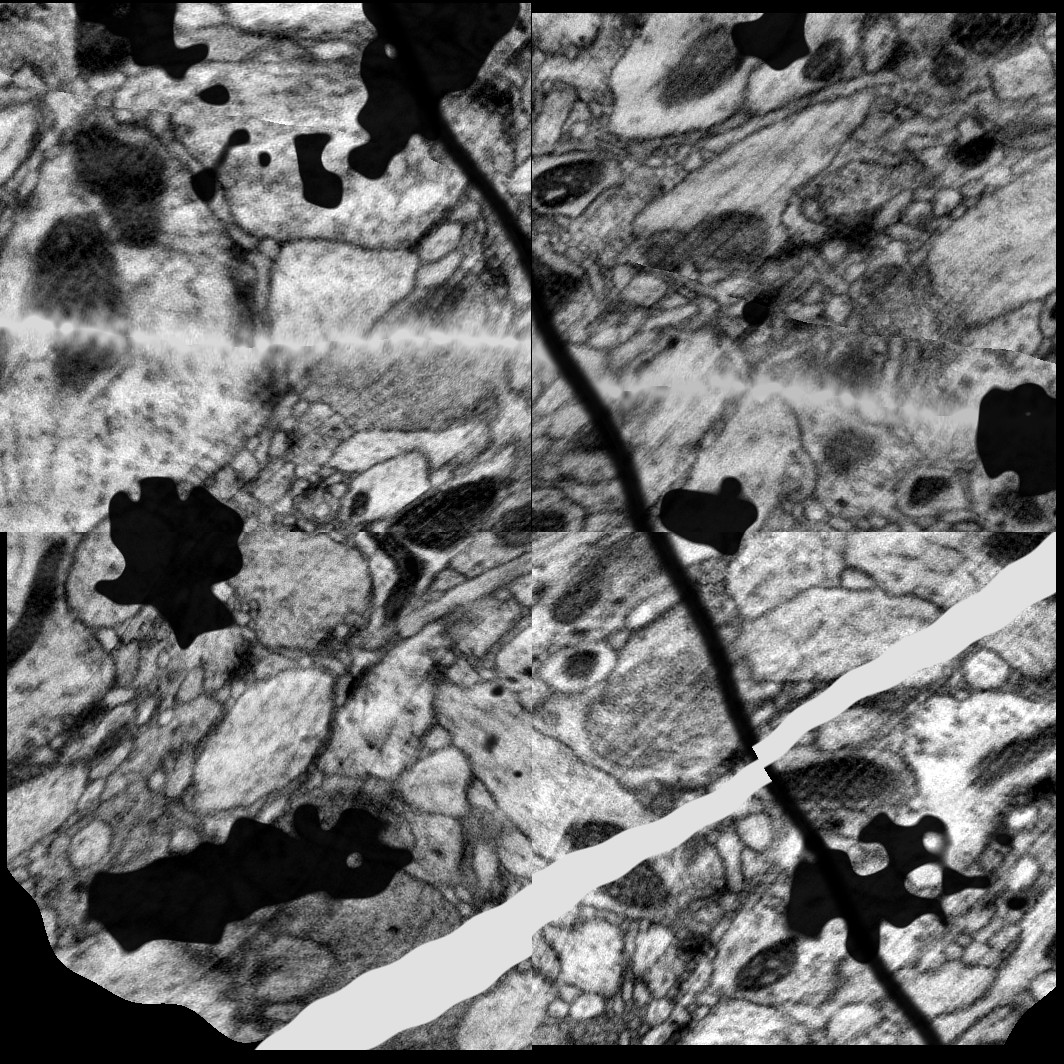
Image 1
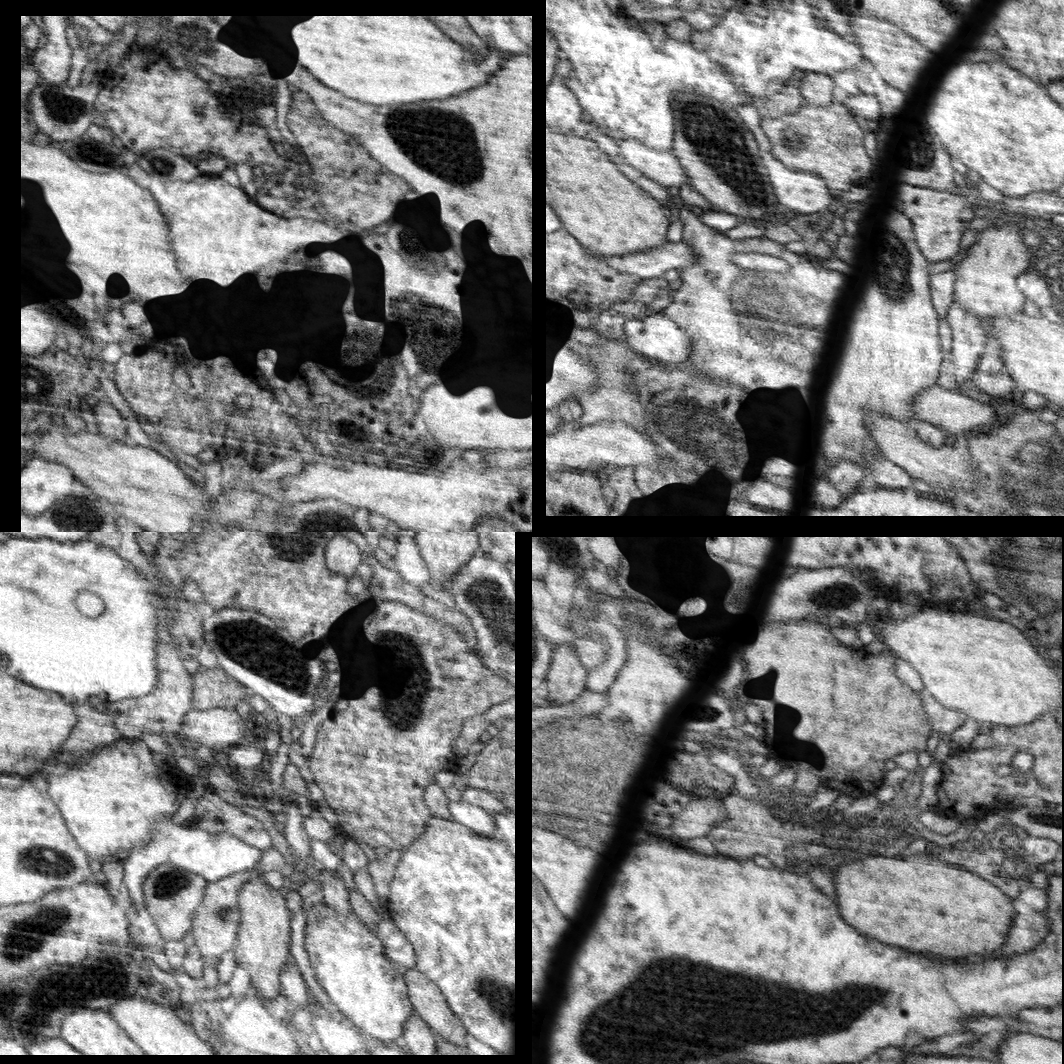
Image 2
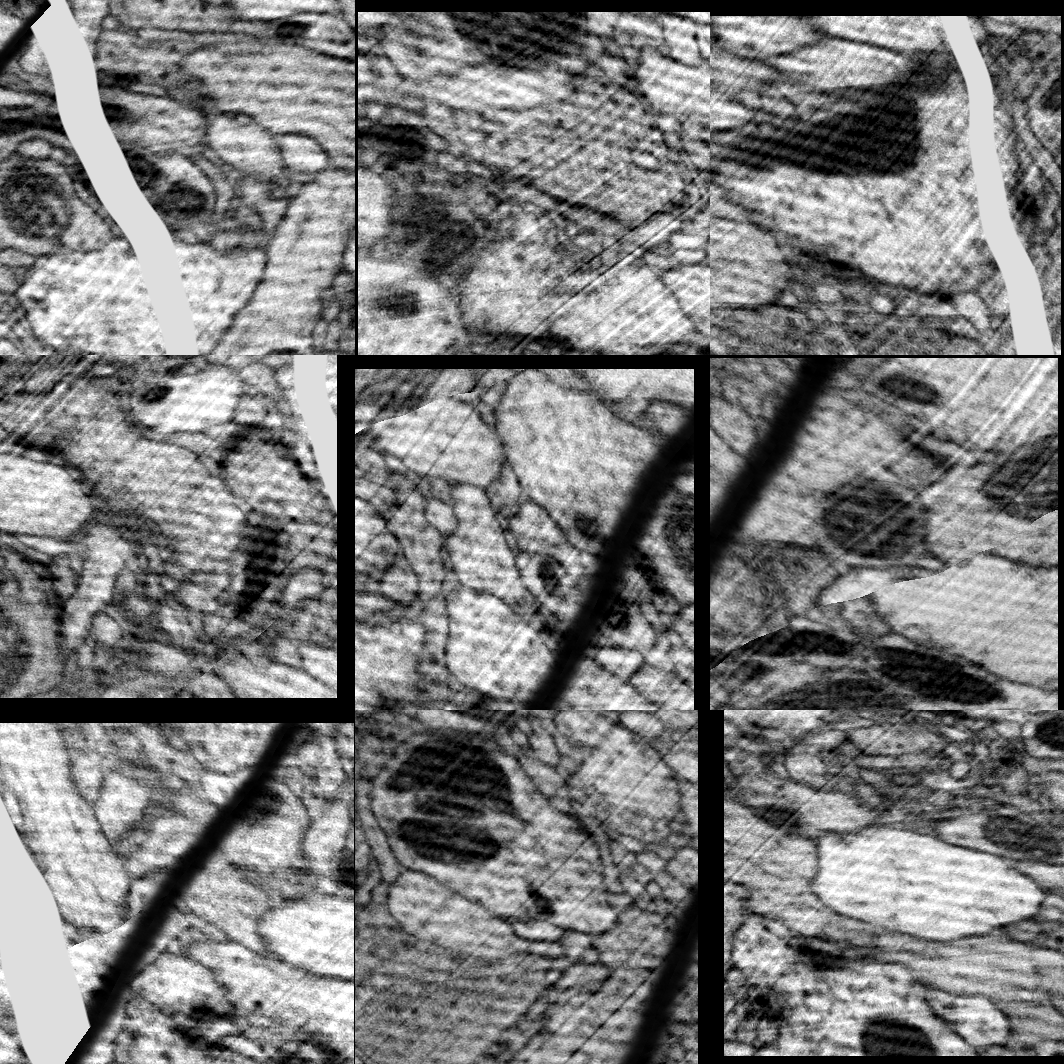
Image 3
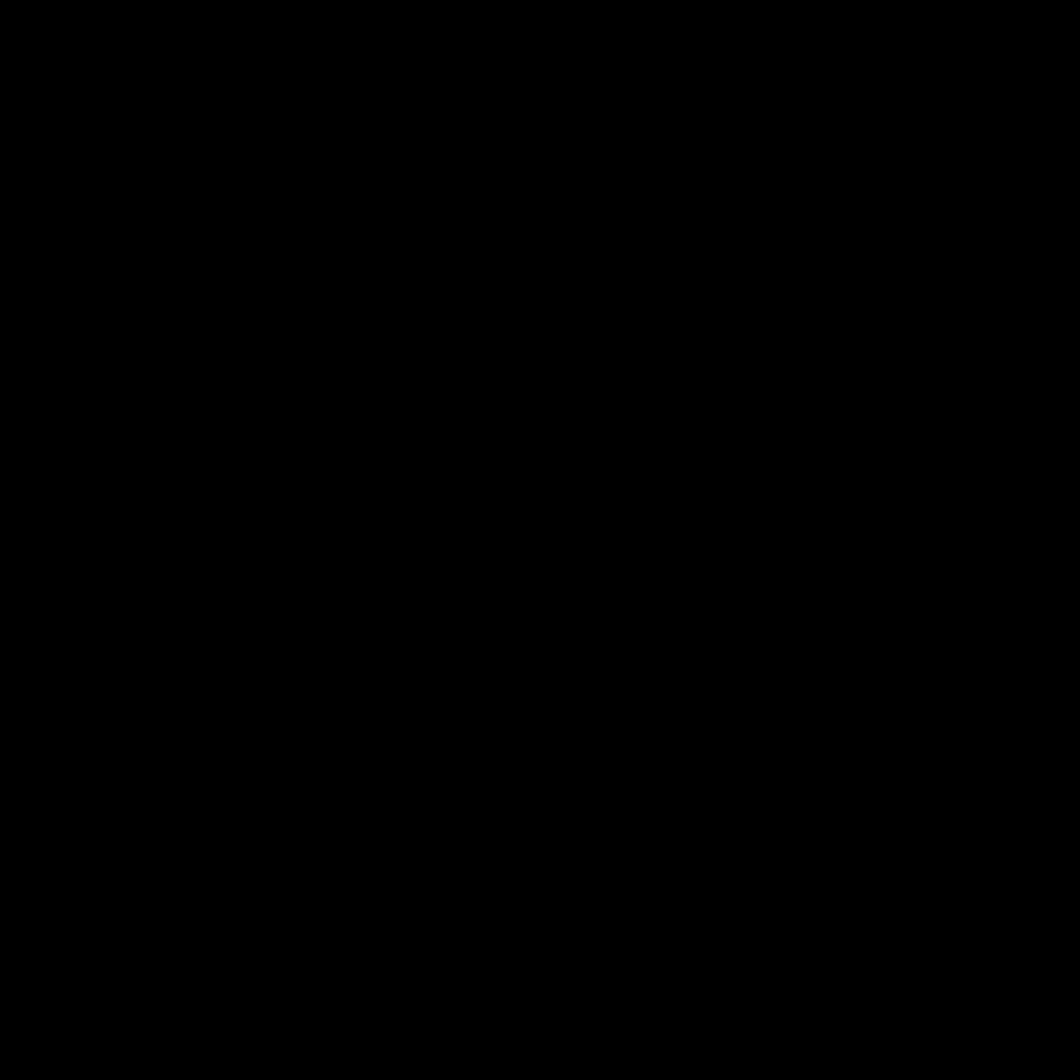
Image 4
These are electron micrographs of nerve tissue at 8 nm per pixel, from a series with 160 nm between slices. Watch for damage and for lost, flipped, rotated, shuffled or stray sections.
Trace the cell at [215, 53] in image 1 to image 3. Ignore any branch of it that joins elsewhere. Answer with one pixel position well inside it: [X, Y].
[548, 783]

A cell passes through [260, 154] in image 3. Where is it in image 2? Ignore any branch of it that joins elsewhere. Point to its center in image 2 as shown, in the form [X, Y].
[663, 167]

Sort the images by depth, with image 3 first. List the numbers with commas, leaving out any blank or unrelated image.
3, 2, 1

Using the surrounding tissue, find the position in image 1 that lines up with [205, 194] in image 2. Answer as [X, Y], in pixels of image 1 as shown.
[1018, 334]

